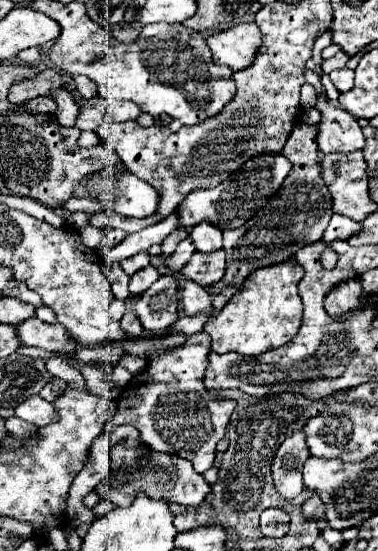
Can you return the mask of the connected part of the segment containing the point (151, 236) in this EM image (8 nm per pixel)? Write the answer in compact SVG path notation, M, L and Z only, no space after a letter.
M177 211L154 225L146 227L140 232L128 235L119 245L100 252L100 258L105 263L119 262L140 251L147 251L155 243L163 243L163 239L177 229Z

